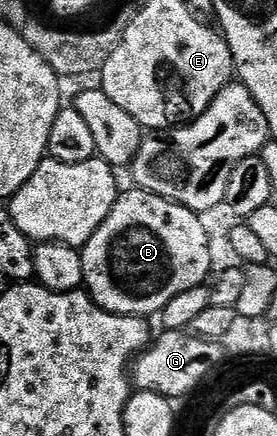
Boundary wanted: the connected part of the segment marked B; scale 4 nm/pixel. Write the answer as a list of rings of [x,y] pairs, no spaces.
[[[134,187],[132,191],[118,195],[111,214],[80,249],[84,287],[103,310],[120,316],[153,318],[171,298],[183,294],[183,290],[202,287],[210,279],[213,248],[198,213],[142,188]]]

